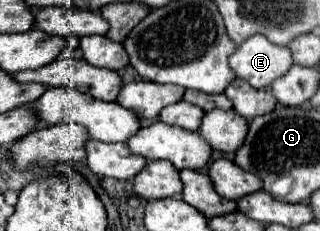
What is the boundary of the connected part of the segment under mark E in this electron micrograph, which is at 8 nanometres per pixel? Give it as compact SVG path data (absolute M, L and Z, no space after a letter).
M252 36L242 42L230 58L232 70L254 88L270 88L274 80L284 76L294 64L288 46L268 42L264 36Z

